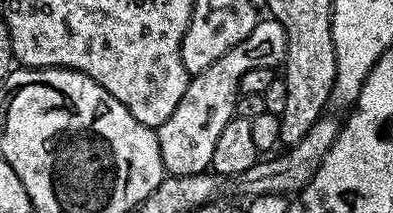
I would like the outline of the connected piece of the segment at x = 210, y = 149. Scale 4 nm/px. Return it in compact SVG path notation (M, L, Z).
M269 16L266 17L266 22L265 19L258 21L257 26L251 28L251 36L247 36L247 40L235 44L235 48L231 48L223 56L219 56L219 60L215 60L215 64L211 64L211 68L190 77L187 92L183 92L183 100L179 100L175 112L171 112L171 116L167 116L163 125L156 127L159 152L163 156L163 164L170 175L203 174L212 167L215 143L219 141L223 128L227 128L229 121L235 117L239 97L239 80L243 76L243 72L247 72L251 68L273 70L280 67L284 63L286 52L287 36L281 25Z

